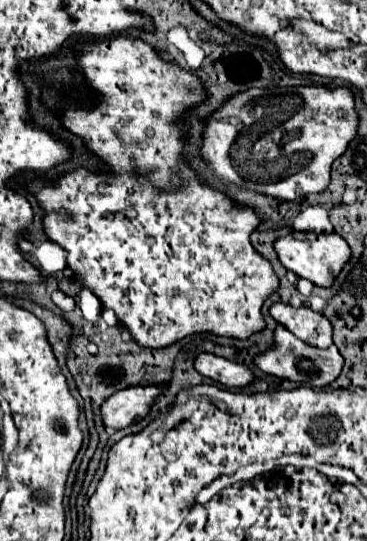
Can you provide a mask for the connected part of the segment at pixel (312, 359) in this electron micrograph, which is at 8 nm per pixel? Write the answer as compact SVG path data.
M277 326L275 330L275 348L273 350L267 350L263 354L259 354L255 358L255 364L267 372L267 374L273 374L281 380L291 380L291 382L305 382L309 386L315 386L315 388L325 388L329 386L333 380L339 378L341 370L343 370L343 356L339 354L337 346L329 346L327 350L319 350L319 348L313 348L305 342L301 342L297 336L293 336L285 326Z

